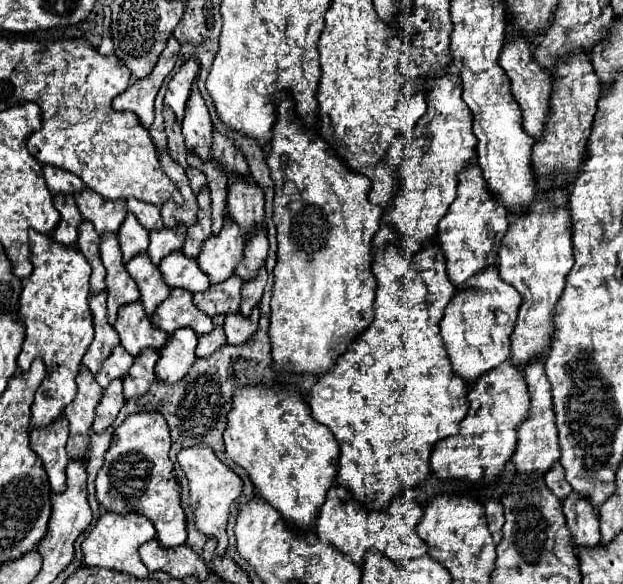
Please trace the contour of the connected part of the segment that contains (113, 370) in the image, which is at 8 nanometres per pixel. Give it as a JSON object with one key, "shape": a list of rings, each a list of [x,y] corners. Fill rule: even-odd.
{"shape":[[[114,346],[114,350],[110,352],[110,356],[102,362],[100,372],[96,374],[96,382],[106,388],[114,378],[124,378],[128,374],[128,368],[132,366],[134,356],[128,356],[128,352],[124,348]]]}

